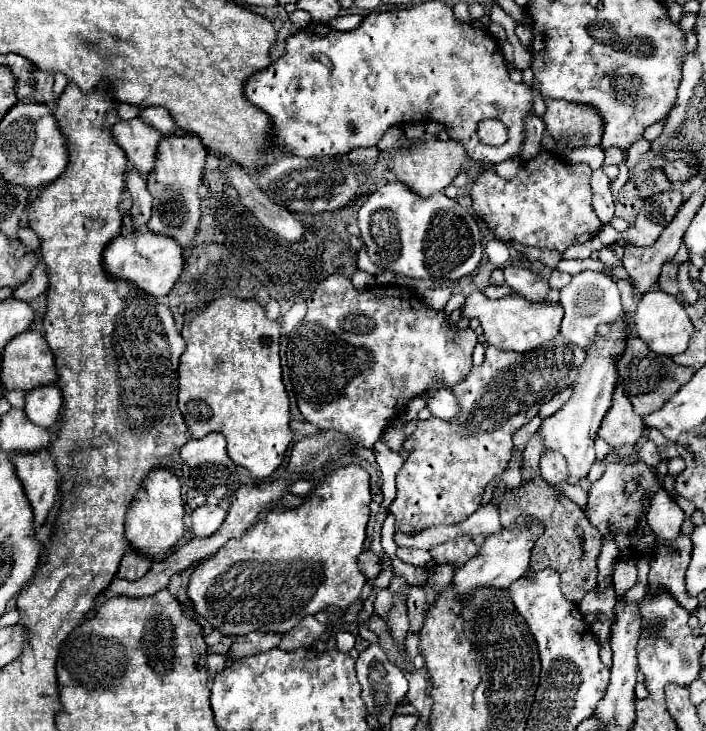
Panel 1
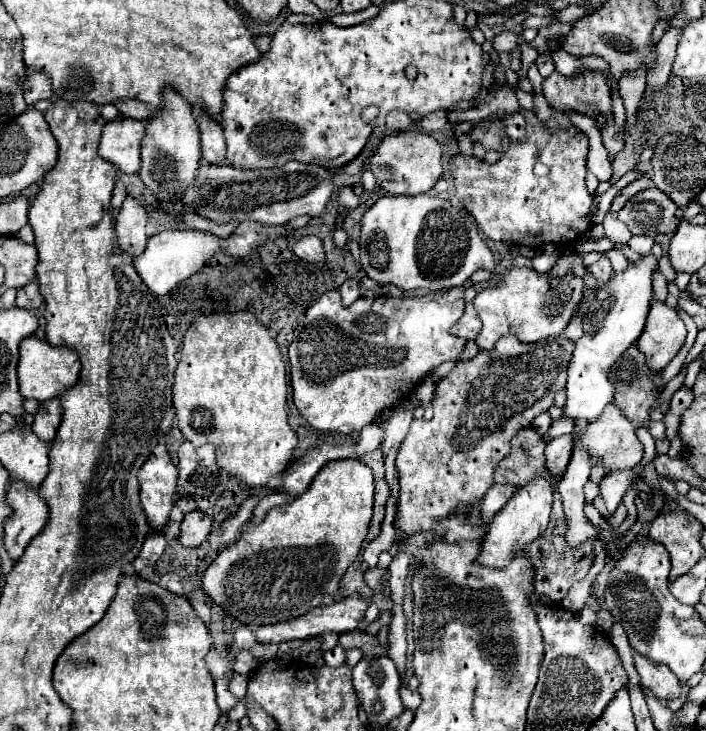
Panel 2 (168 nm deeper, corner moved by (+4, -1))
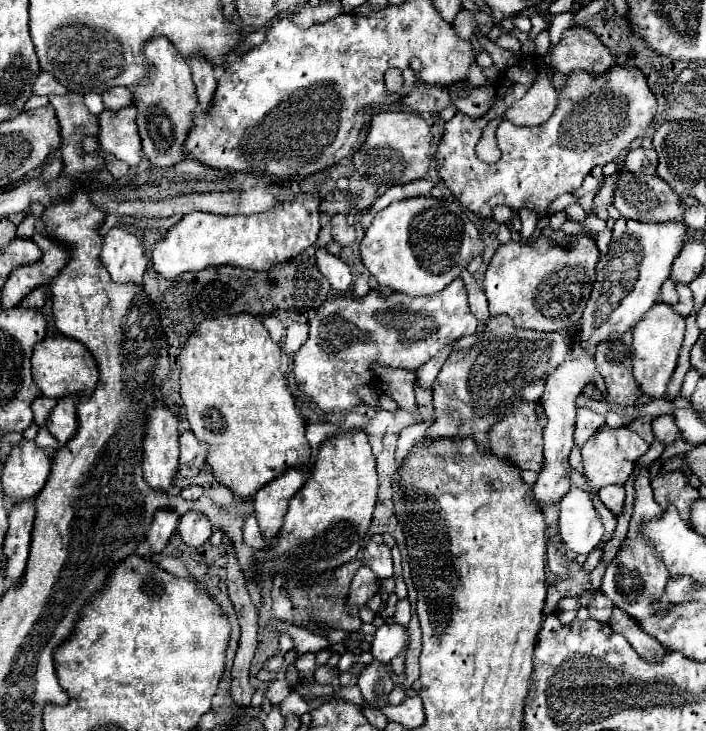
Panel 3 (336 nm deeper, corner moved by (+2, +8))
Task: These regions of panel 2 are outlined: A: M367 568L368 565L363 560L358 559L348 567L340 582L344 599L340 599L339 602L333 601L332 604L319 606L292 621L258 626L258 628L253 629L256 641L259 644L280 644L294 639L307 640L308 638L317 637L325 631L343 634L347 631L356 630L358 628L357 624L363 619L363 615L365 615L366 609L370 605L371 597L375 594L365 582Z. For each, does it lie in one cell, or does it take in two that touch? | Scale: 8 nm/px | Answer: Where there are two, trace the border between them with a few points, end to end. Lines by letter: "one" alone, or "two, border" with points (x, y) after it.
A: two, border (344, 596), (357, 594), (369, 599)

